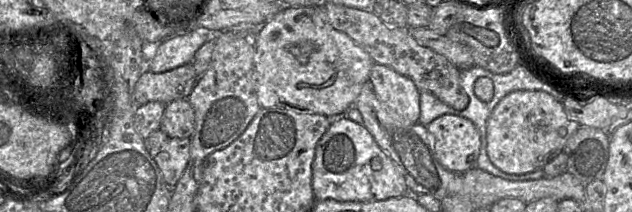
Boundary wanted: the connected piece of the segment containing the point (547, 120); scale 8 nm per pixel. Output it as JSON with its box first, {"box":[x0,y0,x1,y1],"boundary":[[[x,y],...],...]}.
{"box":[487,91,580,174],"boundary":[[[514,91],[494,108],[487,123],[487,153],[508,174],[526,174],[543,168],[553,151],[564,149],[580,125],[569,119],[563,104],[542,91]]]}

